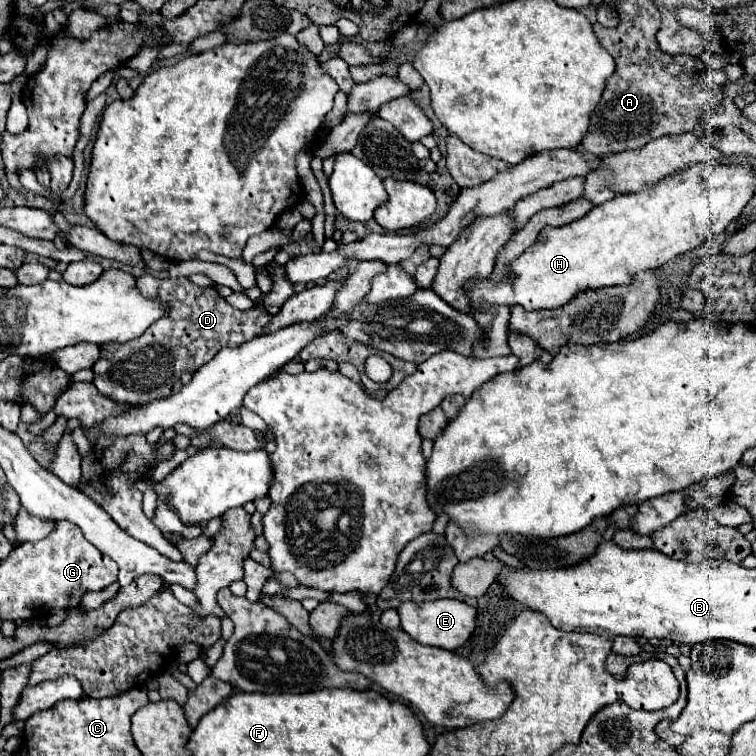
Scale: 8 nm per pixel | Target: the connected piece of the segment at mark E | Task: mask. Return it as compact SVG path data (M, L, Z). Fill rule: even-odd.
M438 599L438 601L426 601L426 603L402 603L398 607L402 629L418 643L422 645L434 645L442 649L456 649L464 645L470 635L474 633L474 621L476 621L476 609L466 605L458 599Z

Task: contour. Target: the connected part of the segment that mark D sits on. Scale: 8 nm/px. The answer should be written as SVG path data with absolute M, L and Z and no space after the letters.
M142 275L136 279L138 289L142 295L160 297L164 303L170 305L168 317L152 323L140 337L128 343L106 343L102 347L120 347L118 359L104 359L100 357L94 371L94 385L98 391L110 399L130 405L146 405L154 399L168 397L172 393L172 385L182 375L182 361L184 369L190 357L190 373L198 371L200 365L208 363L222 347L238 347L244 341L250 341L254 335L270 323L272 315L266 313L262 305L256 305L248 311L238 311L226 303L218 295L214 287L204 289L190 283L186 277L178 279L158 279L152 275Z

